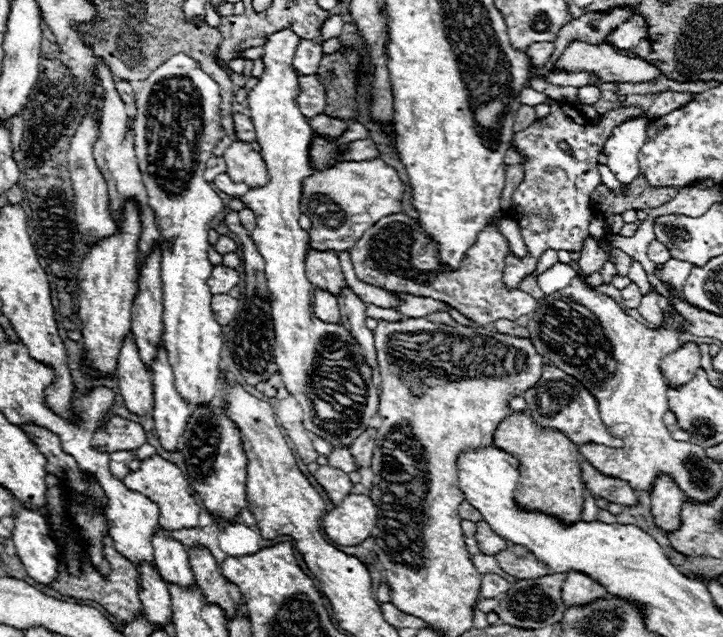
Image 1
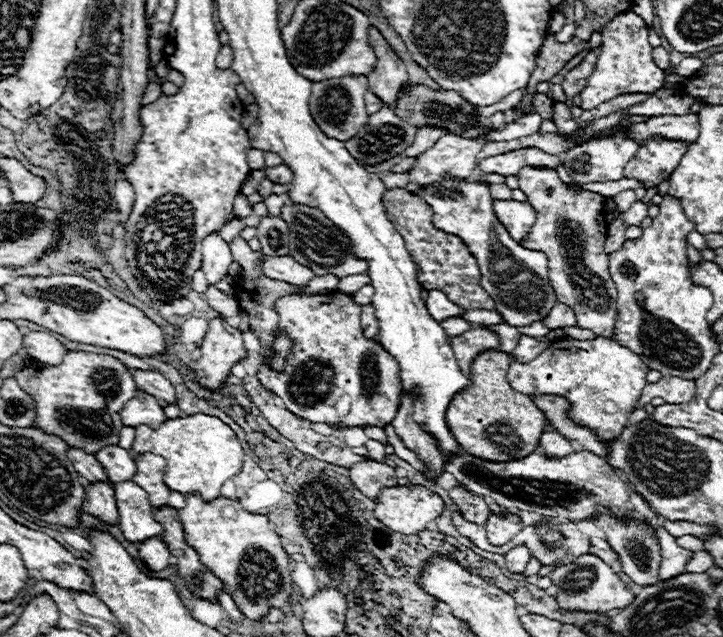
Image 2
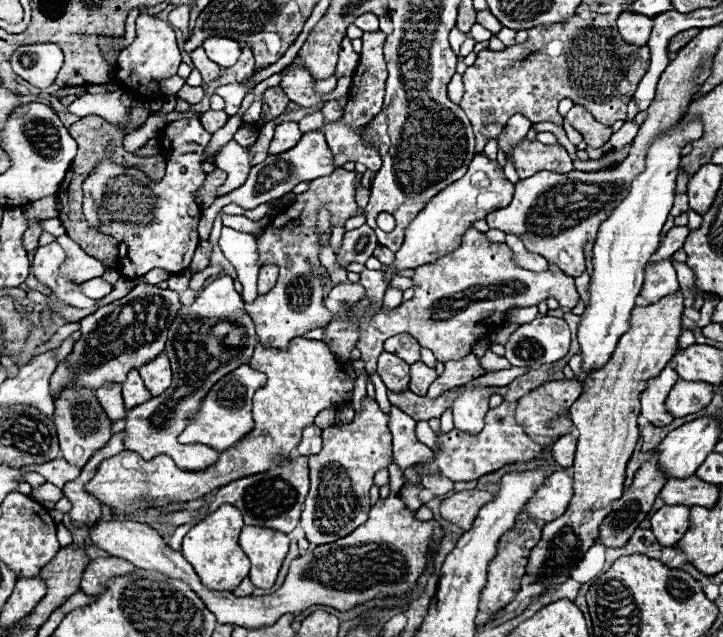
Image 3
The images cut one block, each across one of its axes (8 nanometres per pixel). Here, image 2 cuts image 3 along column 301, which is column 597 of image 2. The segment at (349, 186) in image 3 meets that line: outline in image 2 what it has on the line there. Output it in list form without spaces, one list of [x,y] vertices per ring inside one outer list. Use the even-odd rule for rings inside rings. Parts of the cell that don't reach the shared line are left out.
[[[526,166],[518,174],[518,182],[536,212],[534,228],[530,228],[530,236],[522,242],[522,246],[540,250],[548,256],[550,280],[556,298],[576,310],[576,326],[586,328],[596,336],[612,338],[618,314],[618,290],[610,278],[608,254],[604,252],[608,236],[608,222],[604,222],[604,198],[588,190],[568,190],[556,172],[546,168]]]

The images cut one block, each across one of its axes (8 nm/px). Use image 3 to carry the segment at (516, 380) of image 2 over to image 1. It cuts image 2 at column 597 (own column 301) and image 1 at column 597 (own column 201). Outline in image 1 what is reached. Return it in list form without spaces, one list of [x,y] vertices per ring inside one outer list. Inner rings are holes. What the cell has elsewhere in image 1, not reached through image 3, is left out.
[[[588,462],[580,464],[580,470],[582,470],[582,482],[584,482],[586,490],[588,490],[592,496],[604,498],[606,502],[616,502],[616,504],[626,506],[626,508],[638,506],[636,492],[634,492],[634,488],[630,488],[628,482],[602,476],[602,474],[600,474],[598,470],[594,470],[594,466],[588,464]]]

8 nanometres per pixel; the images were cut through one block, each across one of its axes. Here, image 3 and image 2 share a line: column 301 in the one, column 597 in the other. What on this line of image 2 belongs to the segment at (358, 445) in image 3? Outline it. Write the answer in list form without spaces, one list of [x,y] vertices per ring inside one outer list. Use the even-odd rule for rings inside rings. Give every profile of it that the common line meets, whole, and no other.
[[[600,514],[596,520],[594,520],[596,526],[600,526],[606,534],[606,540],[612,544],[612,548],[618,552],[620,556],[620,562],[622,562],[622,568],[624,572],[640,586],[654,586],[660,582],[658,578],[658,568],[660,568],[660,562],[662,562],[662,556],[660,556],[660,544],[658,544],[658,538],[654,534],[654,530],[644,524],[644,526],[636,526],[636,524],[628,524],[626,528],[620,526],[616,522],[614,516],[610,514]]]

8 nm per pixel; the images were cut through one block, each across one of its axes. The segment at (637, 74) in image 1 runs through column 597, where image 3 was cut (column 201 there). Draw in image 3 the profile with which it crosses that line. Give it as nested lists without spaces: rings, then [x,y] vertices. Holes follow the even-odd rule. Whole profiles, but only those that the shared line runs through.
[[[202,46],[196,48],[196,50],[192,50],[190,56],[192,56],[192,62],[194,62],[194,68],[200,70],[204,82],[212,82],[212,80],[216,80],[216,78],[220,76],[220,66],[214,64],[214,62],[204,54],[204,48],[202,48]]]

